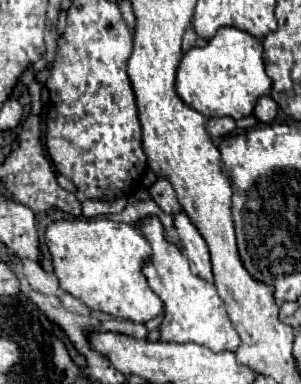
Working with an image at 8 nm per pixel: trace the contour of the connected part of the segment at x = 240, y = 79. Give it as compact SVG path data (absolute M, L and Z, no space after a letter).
M219 28L205 48L195 46L185 52L177 70L175 90L187 106L203 116L231 116L233 120L249 116L257 98L271 90L271 80L263 66L261 40L239 28Z

